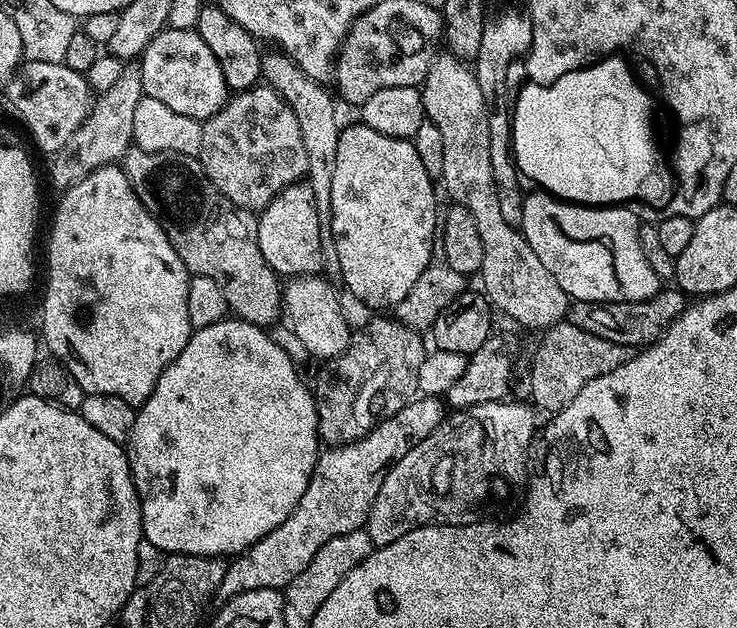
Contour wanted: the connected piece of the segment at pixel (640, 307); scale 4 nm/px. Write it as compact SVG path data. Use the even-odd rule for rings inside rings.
M664 286L656 295L651 296L649 300L643 300L641 304L599 304L572 300L568 305L566 320L567 323L578 326L578 330L586 330L590 334L598 334L598 338L606 338L606 342L618 342L622 346L635 349L637 346L654 343L684 313L685 307L685 293L675 286Z

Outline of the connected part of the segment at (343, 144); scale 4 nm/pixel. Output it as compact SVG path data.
M355 122L341 131L338 138L338 154L335 159L334 178L331 183L331 201L333 202L333 238L336 243L338 261L341 267L340 280L343 287L358 296L366 306L373 310L392 310L395 309L406 294L410 294L410 289L414 282L418 282L418 274L422 274L433 263L432 248L434 252L434 241L438 236L438 212L436 216L436 188L434 178L426 174L426 169L422 166L422 158L418 158L418 150L412 140L403 140L402 138L390 138L386 134L378 134L370 126L363 122Z

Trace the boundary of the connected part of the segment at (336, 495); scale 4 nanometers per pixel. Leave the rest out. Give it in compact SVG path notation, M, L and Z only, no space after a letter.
M421 395L398 410L398 414L386 418L361 440L337 444L321 451L306 486L306 494L298 498L298 506L294 506L286 522L270 530L270 534L262 537L254 547L247 548L228 564L220 583L219 599L226 601L246 590L282 590L294 582L306 566L310 566L310 558L314 558L314 554L318 554L330 538L364 528L386 474L414 445L425 440L443 422L446 415L443 407L445 405L437 397Z

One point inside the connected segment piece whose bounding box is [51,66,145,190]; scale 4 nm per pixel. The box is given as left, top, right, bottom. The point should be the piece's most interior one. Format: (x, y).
(105, 136)

